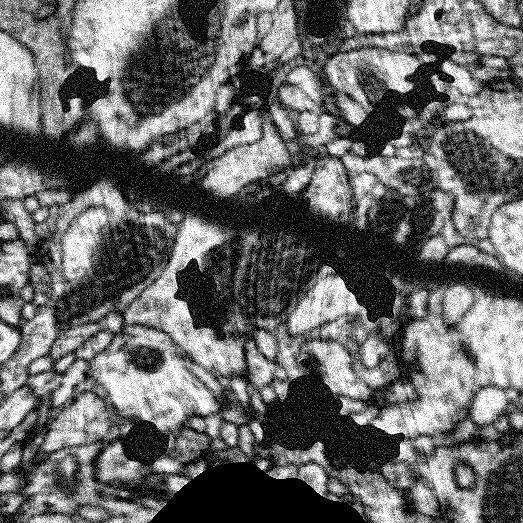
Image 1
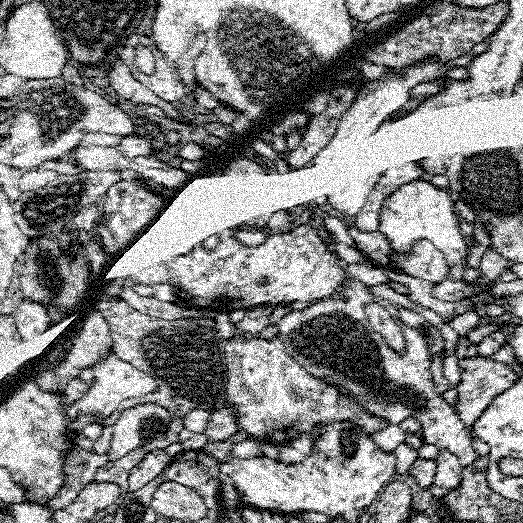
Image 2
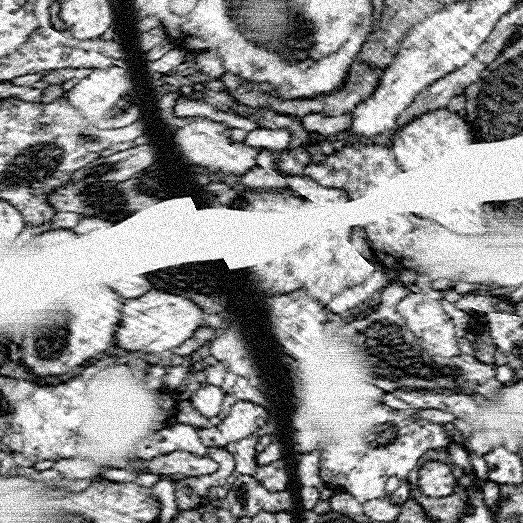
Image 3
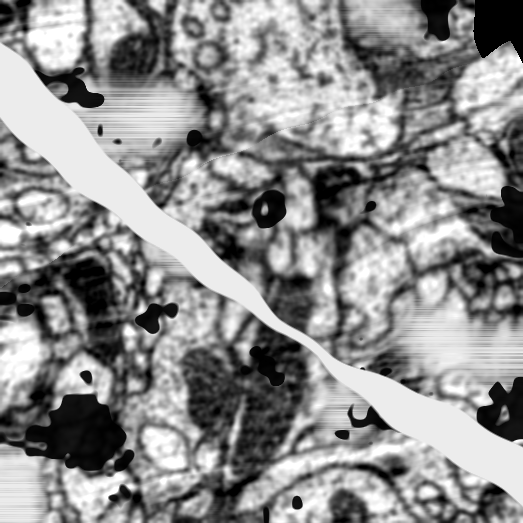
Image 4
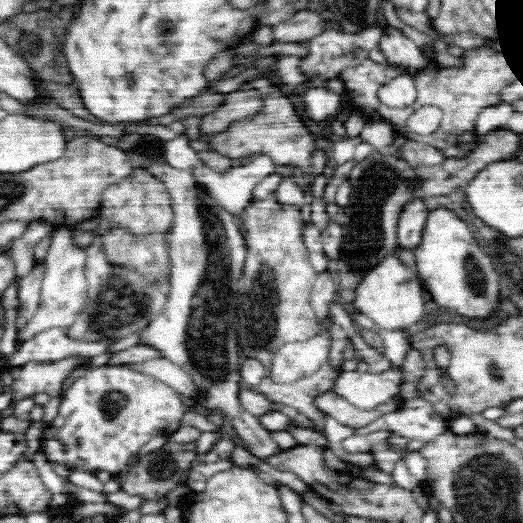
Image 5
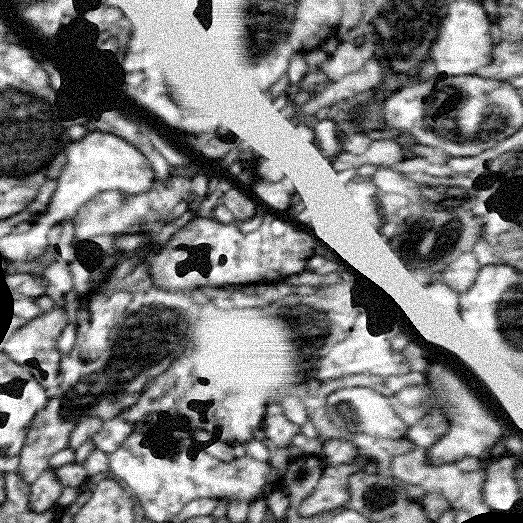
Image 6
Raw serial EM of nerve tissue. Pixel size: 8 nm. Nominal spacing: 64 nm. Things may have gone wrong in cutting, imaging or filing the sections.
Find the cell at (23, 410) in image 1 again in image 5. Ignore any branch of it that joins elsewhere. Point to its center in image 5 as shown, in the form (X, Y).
(5, 447)

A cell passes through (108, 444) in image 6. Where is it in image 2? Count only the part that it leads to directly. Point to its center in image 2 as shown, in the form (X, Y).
(391, 438)

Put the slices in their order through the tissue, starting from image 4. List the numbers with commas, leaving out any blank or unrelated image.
4, 5, 3, 1, 6, 2

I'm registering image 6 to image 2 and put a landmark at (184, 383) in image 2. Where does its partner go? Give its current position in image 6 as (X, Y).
(299, 365)

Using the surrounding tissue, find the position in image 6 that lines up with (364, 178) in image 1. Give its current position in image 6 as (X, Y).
(391, 195)

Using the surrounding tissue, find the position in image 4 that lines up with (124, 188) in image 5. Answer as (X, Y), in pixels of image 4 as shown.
(379, 249)

